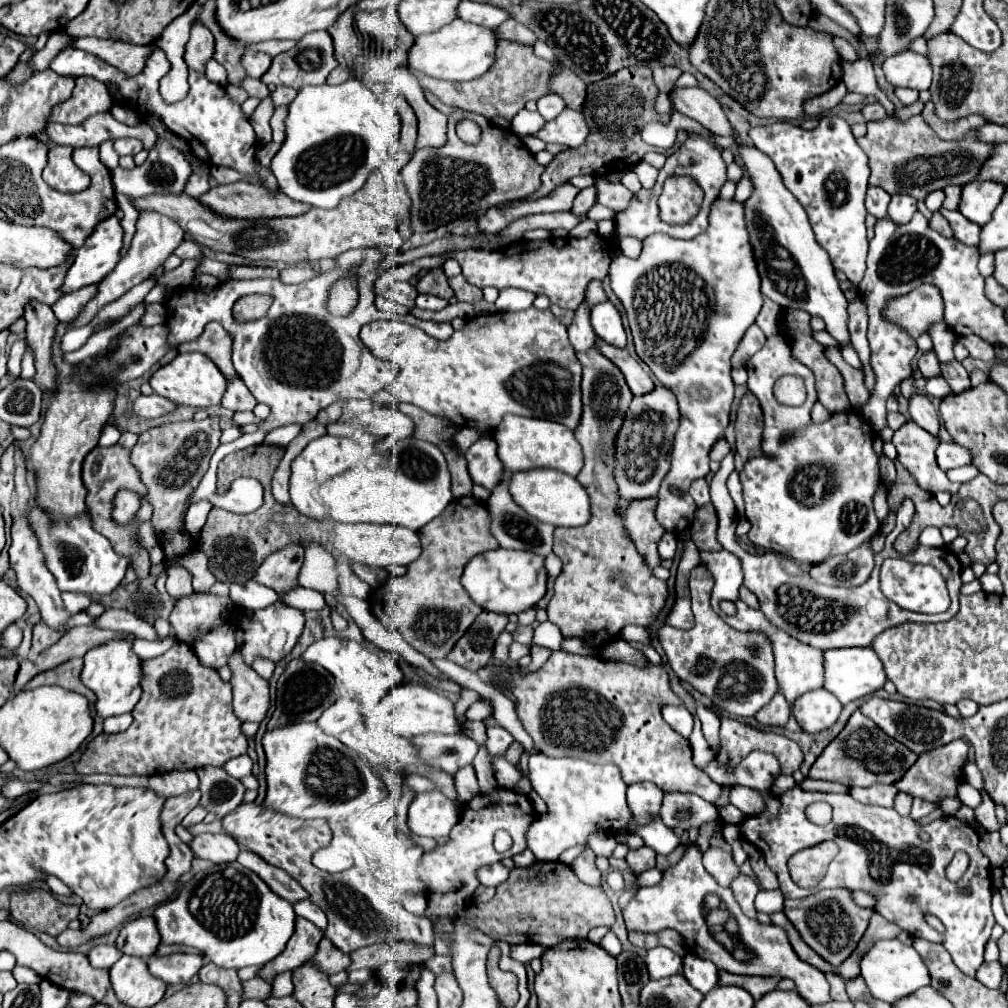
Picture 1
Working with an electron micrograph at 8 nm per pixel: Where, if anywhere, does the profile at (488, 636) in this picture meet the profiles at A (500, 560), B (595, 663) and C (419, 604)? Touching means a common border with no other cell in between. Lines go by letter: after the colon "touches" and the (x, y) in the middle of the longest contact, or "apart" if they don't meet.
A: touches (495, 612)
B: touches (484, 666)
C: touches (465, 632)

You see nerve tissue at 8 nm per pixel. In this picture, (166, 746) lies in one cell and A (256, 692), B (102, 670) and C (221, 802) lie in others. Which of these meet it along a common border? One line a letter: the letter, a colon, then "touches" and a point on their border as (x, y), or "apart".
A: touches (232, 703)
B: touches (140, 687)
C: touches (208, 766)

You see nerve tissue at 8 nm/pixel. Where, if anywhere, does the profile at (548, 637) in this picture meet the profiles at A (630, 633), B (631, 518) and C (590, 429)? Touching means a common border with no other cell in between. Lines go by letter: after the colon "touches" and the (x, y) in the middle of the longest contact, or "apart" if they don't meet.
A: apart
B: apart
C: touches (557, 626)

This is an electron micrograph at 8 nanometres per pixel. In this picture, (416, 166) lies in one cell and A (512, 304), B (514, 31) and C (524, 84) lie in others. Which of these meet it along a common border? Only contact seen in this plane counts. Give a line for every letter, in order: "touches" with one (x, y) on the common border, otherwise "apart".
A: apart
B: apart
C: touches (473, 112)

